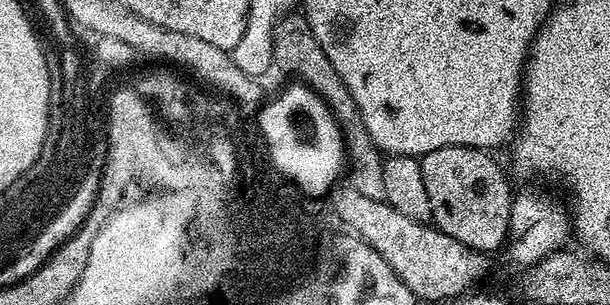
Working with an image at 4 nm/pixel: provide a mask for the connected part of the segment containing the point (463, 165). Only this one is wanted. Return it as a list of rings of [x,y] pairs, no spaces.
[[[447,146],[421,155],[419,161],[436,229],[481,252],[493,252],[505,245],[514,197],[503,168],[492,156],[473,146]]]

